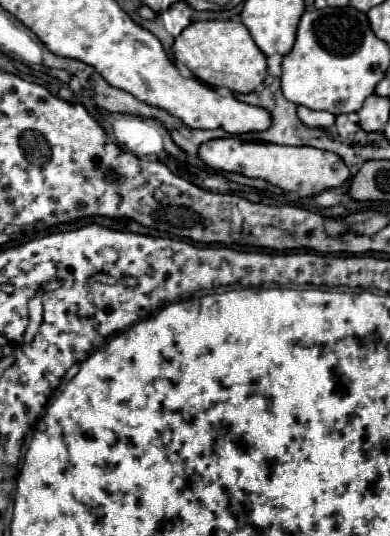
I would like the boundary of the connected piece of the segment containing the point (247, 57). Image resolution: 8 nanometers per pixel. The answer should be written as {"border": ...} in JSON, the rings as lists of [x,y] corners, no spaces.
{"border":[[[232,20],[192,22],[176,38],[172,54],[176,62],[184,64],[204,84],[218,88],[226,86],[238,94],[254,92],[256,88],[262,86],[266,78],[266,56],[254,44],[248,28],[242,22],[232,22]]]}

